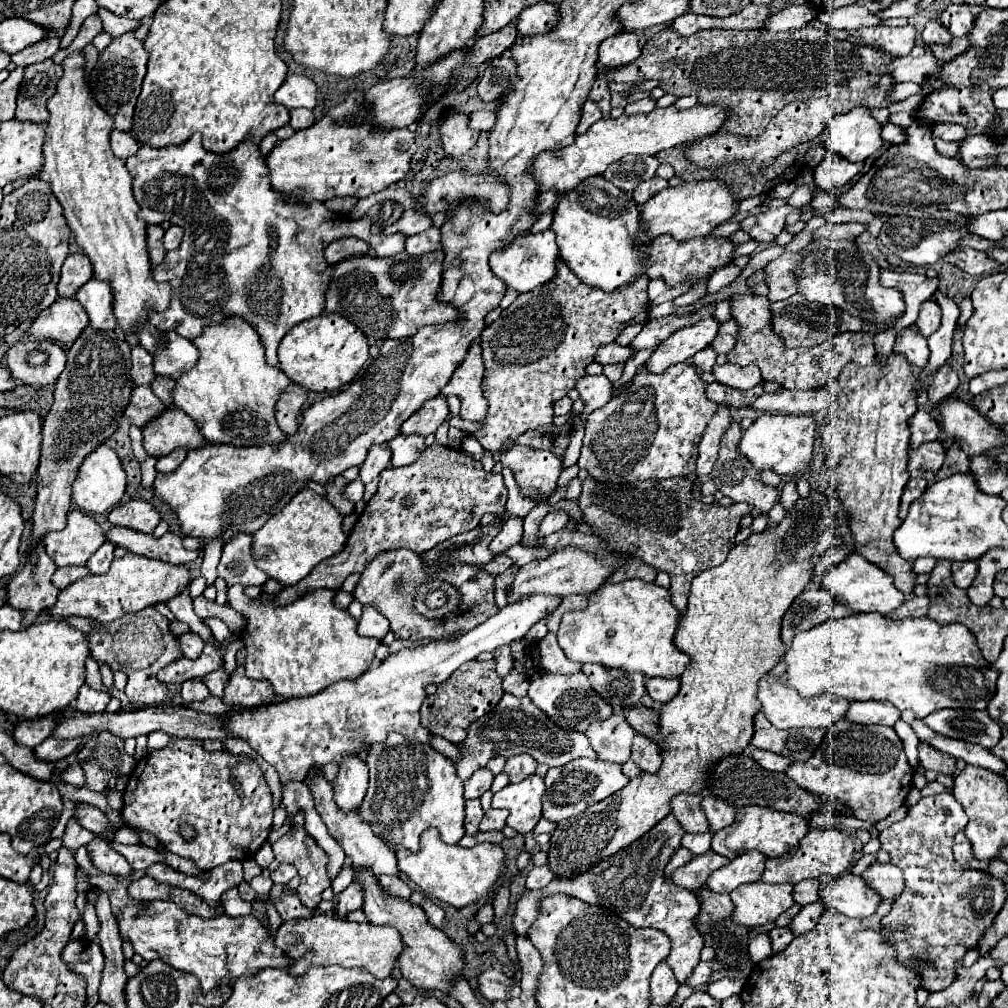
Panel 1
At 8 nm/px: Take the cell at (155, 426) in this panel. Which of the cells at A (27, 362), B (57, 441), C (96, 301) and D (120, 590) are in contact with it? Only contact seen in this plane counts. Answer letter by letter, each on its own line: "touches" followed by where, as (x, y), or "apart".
A: apart
B: apart
C: apart
D: apart

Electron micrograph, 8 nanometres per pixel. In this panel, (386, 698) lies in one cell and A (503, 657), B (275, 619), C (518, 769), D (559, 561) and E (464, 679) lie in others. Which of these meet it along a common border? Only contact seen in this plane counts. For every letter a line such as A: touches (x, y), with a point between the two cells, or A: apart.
A: touches (500, 647)
B: touches (331, 685)
C: apart
D: touches (535, 594)
E: touches (456, 669)

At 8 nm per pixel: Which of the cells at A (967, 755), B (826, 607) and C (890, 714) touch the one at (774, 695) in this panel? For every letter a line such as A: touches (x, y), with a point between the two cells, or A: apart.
A: apart
B: apart
C: touches (847, 710)

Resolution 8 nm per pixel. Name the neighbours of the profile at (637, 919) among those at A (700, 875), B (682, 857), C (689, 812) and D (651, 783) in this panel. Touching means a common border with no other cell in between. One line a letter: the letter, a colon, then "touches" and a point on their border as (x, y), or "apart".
A: touches (682, 887)
B: touches (667, 863)
C: touches (679, 822)
D: touches (614, 853)

